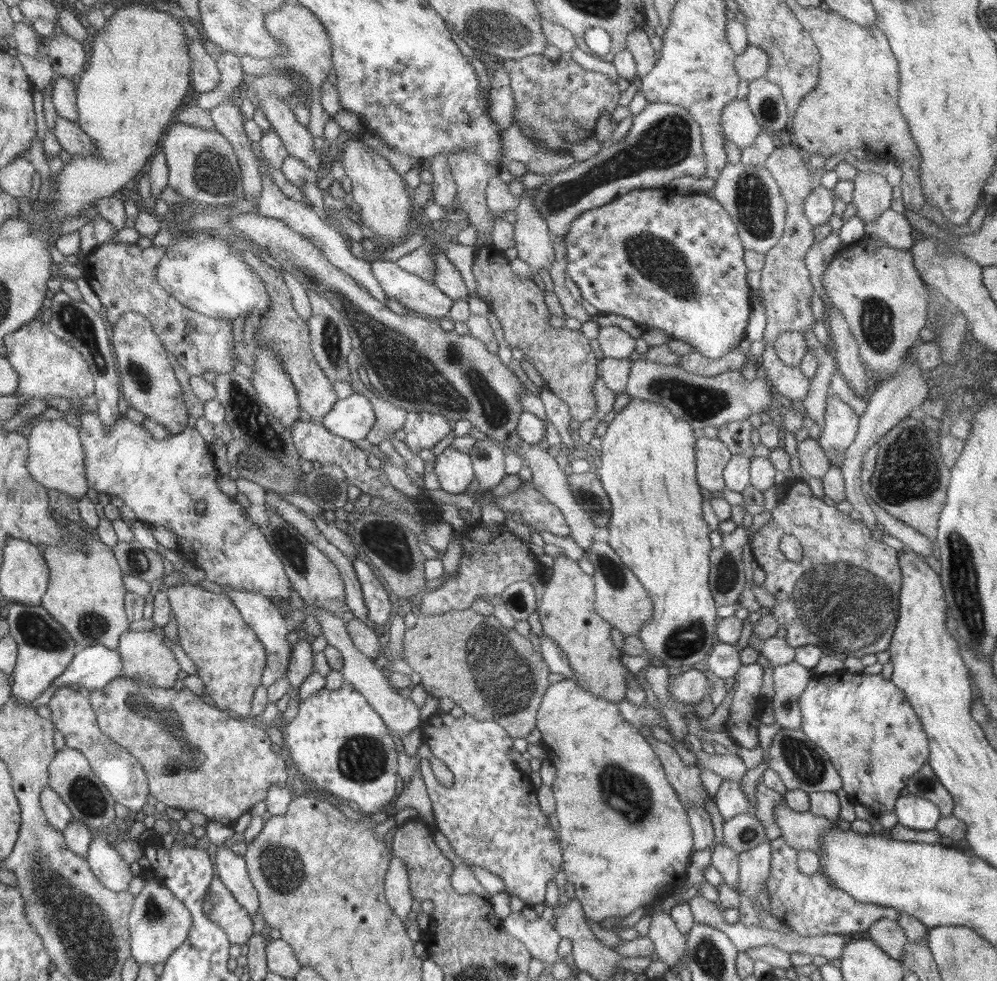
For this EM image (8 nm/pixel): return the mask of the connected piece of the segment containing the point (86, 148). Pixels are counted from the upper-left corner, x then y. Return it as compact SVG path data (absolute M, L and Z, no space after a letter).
M58 116L53 134L63 148L64 155L90 156L95 152L95 142L80 125L71 120Z

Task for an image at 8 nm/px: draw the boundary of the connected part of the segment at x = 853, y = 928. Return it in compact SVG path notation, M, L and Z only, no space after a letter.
M782 838L769 841L771 846L771 869L765 882L764 892L770 898L770 915L781 924L788 926L791 933L804 938L824 934L850 936L870 929L876 920L888 918L898 922L898 912L894 908L881 905L857 903L847 892L833 886L822 872L808 876L800 872L797 865L797 850Z

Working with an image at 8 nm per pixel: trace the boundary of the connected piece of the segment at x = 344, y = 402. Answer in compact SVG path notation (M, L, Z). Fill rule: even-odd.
M353 392L348 398L337 399L320 424L335 436L358 442L367 439L374 427L375 412L364 395Z

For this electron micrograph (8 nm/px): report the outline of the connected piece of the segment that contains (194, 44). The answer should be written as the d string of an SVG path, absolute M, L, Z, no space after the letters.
M187 37L188 54L191 58L191 87L198 93L212 93L220 88L220 78L216 55L210 54L206 46L198 40Z

